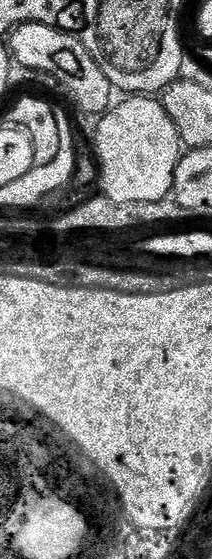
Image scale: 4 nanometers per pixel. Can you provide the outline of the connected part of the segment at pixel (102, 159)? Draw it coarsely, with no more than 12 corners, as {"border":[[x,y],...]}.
{"border":[[161,99],[101,117],[101,195],[160,202],[184,145]]}

